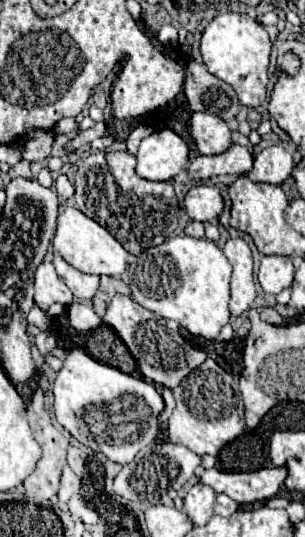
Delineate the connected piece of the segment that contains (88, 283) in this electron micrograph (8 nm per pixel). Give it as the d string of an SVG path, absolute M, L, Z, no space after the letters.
M54 255L52 265L56 267L58 277L68 285L68 289L72 291L74 297L78 297L78 299L92 299L94 297L98 283L100 283L100 279L96 275L86 275L86 273L76 271L60 255Z

